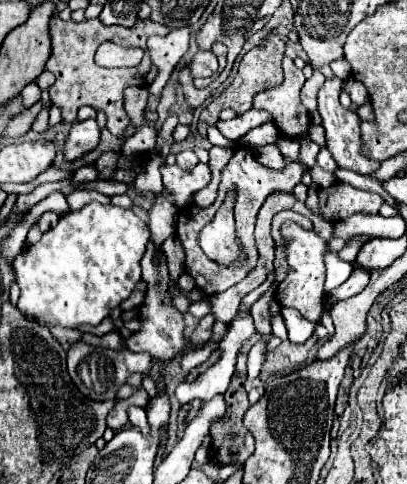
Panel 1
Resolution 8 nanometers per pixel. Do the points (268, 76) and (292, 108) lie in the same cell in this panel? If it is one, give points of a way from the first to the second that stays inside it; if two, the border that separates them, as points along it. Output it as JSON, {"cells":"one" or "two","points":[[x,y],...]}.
{"cells":"two","points":[[252,109],[254,97],[258,93],[264,92],[269,88],[276,88],[283,83],[282,59],[284,55]]}

